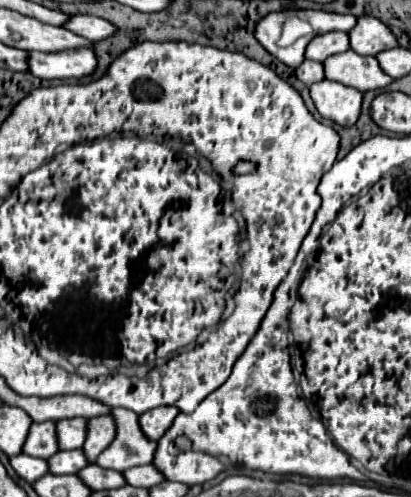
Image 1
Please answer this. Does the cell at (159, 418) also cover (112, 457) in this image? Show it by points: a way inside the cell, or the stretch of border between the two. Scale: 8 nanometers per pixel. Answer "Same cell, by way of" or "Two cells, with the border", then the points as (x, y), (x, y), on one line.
Two cells, with the border (139, 416), (139, 424), (140, 427), (143, 429), (144, 435), (152, 439), (152, 441), (158, 442)

